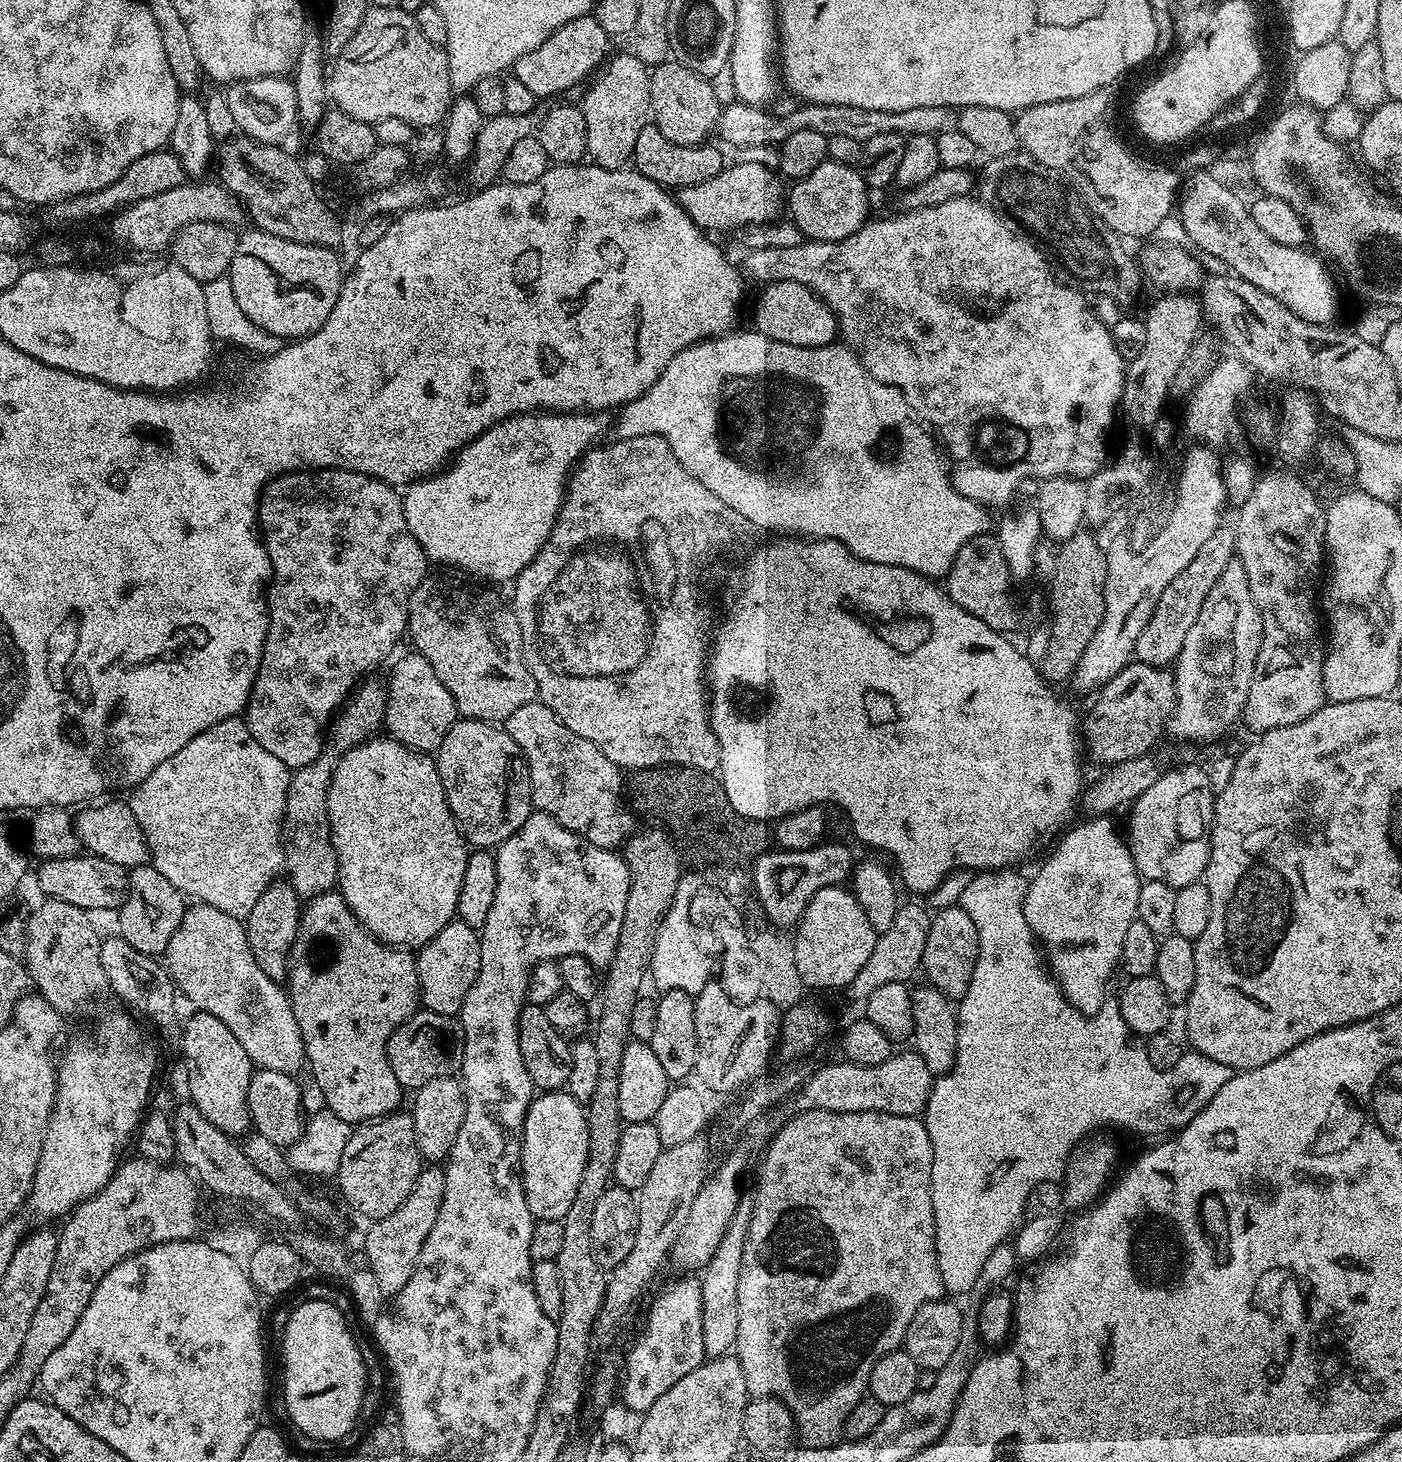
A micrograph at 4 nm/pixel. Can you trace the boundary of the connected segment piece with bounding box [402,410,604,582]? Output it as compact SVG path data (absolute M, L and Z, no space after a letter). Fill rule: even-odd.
M541 410L499 420L481 436L465 444L443 470L407 485L402 496L406 526L410 526L410 534L414 534L429 561L453 564L468 572L477 572L488 580L515 581L548 541L572 469L580 457L599 441L596 439L604 428L600 419L596 414Z

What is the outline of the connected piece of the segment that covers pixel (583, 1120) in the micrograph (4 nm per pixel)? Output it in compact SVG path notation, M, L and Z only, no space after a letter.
M567 1090L544 1092L537 1095L524 1116L524 1141L520 1147L520 1175L524 1178L526 1206L530 1206L533 1221L563 1221L566 1210L578 1194L578 1182L582 1182L582 1170L586 1170L588 1157L588 1117L586 1108Z

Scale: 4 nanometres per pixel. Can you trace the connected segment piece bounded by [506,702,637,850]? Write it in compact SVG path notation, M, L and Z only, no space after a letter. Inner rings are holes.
M539 702L518 706L518 710L510 714L506 722L506 730L510 734L513 745L518 749L519 755L521 752L525 762L528 763L528 780L532 783L535 811L552 816L562 826L566 826L566 830L576 832L599 848L619 849L632 836L637 824L632 817L633 809L626 803L626 796L622 791L622 780L620 784L622 769L614 762L610 762L610 758L606 758L606 754L602 754L602 750L598 750L594 742L574 734L570 726L566 726L556 717L554 710L550 710Z

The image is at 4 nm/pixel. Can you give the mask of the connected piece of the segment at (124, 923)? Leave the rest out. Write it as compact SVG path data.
M151 863L128 869L128 892L118 909L119 935L130 946L150 957L159 957L166 950L174 930L184 917L186 897L170 884L169 879L152 867Z

